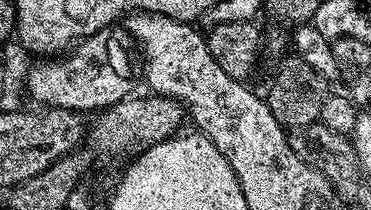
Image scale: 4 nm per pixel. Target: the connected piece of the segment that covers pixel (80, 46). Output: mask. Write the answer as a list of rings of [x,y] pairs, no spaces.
[[[121,27],[103,28],[77,41],[61,58],[39,59],[34,62],[38,64],[26,72],[27,94],[38,103],[35,105],[47,109],[66,108],[83,114],[97,113],[127,99],[131,95],[130,79],[134,76],[130,69],[130,52],[126,49],[127,40],[127,33]]]

